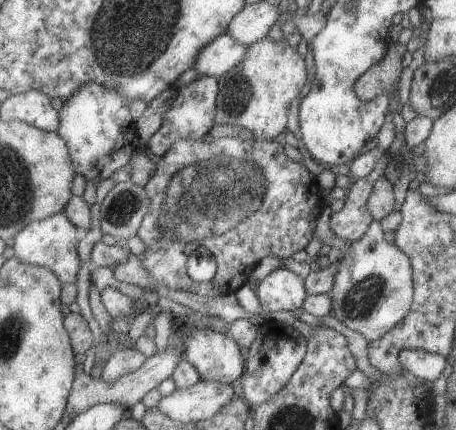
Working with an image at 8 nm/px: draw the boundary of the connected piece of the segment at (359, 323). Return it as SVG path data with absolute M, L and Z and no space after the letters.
M373 220L369 230L347 249L341 249L339 269L335 275L335 283L331 291L332 315L347 328L360 333L368 342L381 339L387 331L391 331L397 323L401 323L413 305L414 284L411 261L396 244L388 243L384 237L384 230L378 220Z

